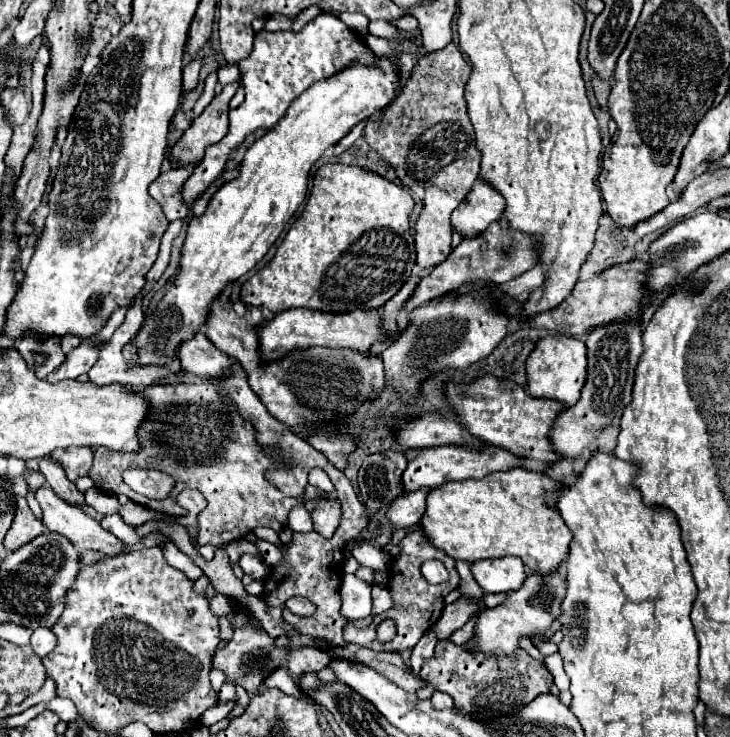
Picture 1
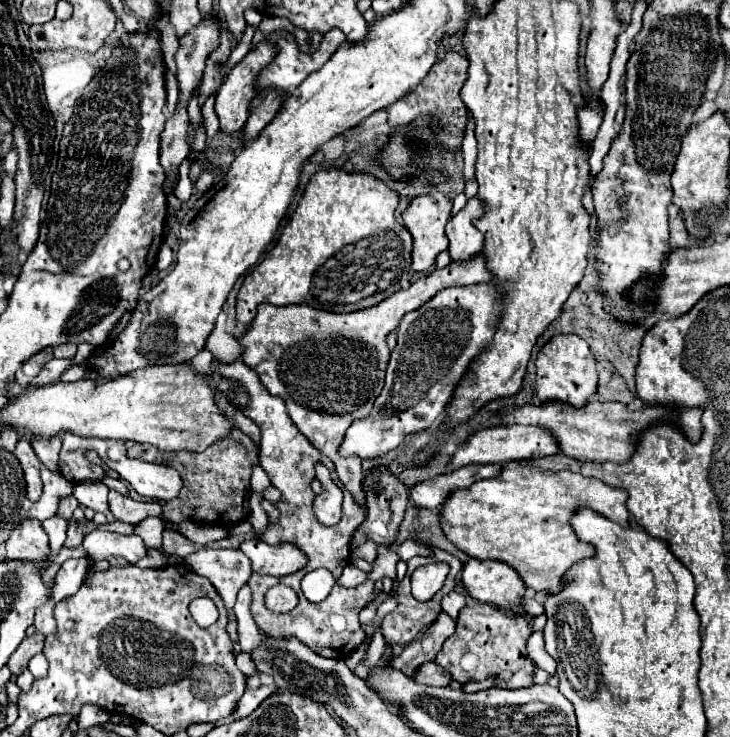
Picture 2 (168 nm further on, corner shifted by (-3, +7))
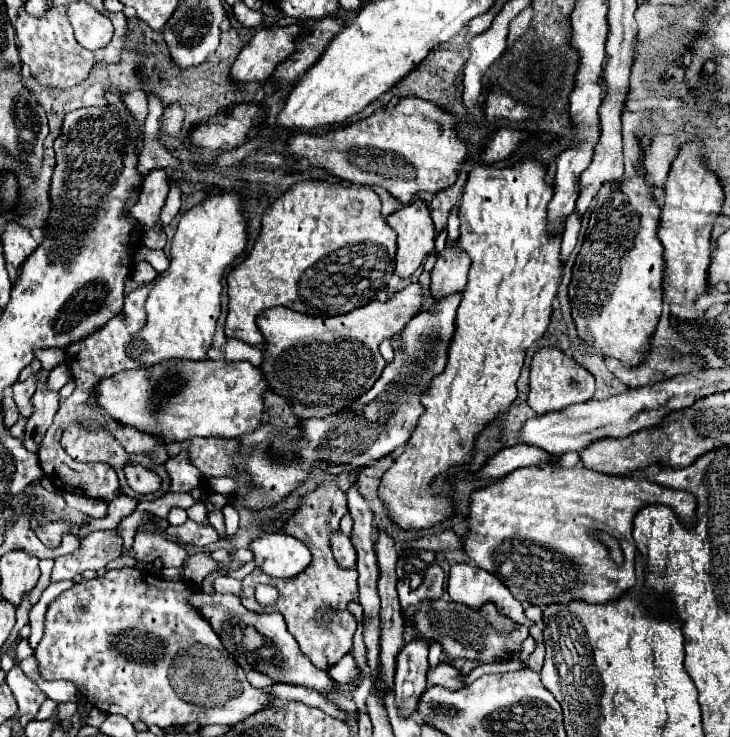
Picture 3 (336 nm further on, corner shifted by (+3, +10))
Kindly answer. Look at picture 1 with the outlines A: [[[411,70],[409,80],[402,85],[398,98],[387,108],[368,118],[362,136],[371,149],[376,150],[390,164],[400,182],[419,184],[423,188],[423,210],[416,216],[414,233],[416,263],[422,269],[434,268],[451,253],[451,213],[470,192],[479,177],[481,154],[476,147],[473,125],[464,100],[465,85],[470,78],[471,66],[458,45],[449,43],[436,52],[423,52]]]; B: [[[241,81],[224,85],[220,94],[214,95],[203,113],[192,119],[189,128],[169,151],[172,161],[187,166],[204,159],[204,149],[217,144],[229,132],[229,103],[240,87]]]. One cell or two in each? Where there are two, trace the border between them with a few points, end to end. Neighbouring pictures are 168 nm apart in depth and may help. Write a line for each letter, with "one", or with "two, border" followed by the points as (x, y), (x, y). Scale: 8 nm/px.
A: one
B: one

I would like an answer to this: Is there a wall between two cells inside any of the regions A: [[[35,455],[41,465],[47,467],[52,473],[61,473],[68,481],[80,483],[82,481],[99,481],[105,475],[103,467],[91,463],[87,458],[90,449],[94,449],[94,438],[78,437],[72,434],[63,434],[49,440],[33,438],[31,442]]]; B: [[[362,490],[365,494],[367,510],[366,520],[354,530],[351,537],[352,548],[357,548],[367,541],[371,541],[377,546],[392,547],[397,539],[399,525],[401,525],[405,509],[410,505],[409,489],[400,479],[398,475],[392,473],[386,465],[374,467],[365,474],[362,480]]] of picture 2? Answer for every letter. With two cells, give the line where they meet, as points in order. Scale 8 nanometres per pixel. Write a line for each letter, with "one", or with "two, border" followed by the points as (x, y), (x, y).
A: two, border (62, 435), (58, 454), (59, 471)
B: one

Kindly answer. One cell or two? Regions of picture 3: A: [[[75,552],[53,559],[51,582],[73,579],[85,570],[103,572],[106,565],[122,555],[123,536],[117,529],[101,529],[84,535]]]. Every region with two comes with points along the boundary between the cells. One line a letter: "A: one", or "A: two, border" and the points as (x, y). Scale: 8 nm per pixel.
A: one

